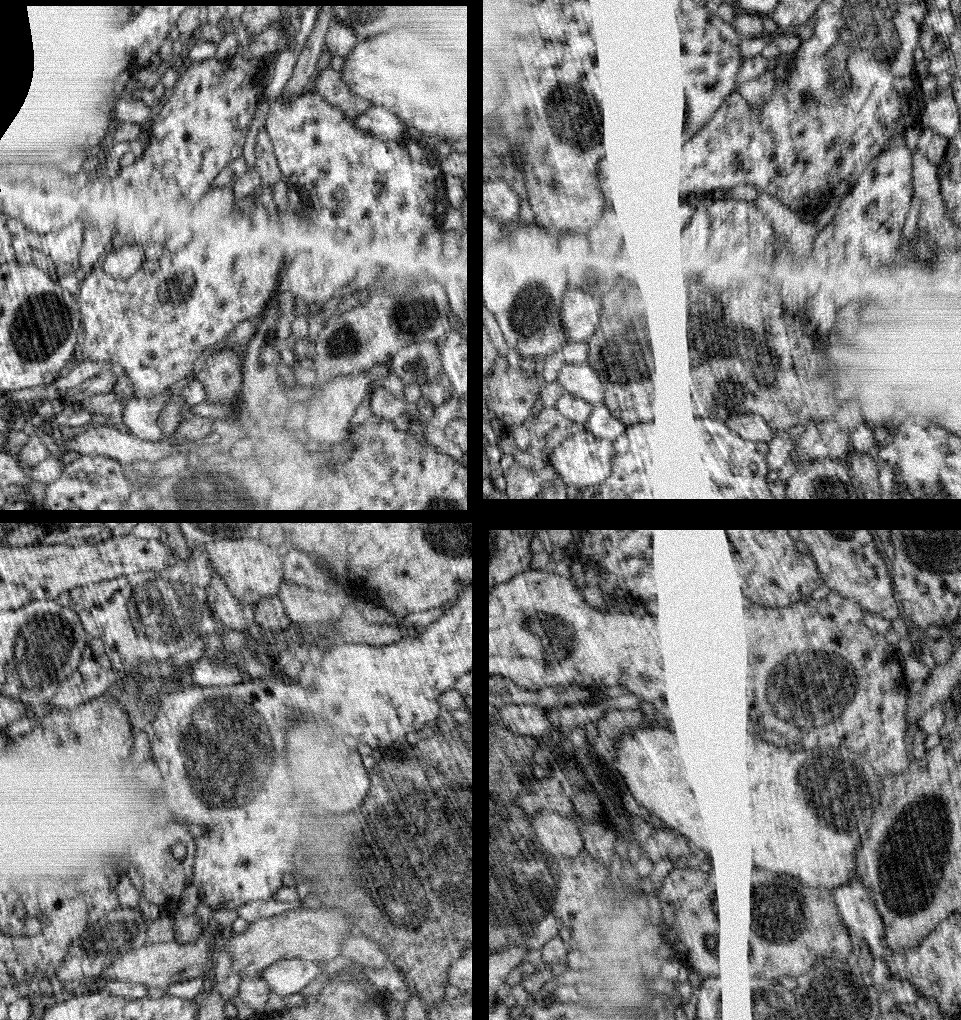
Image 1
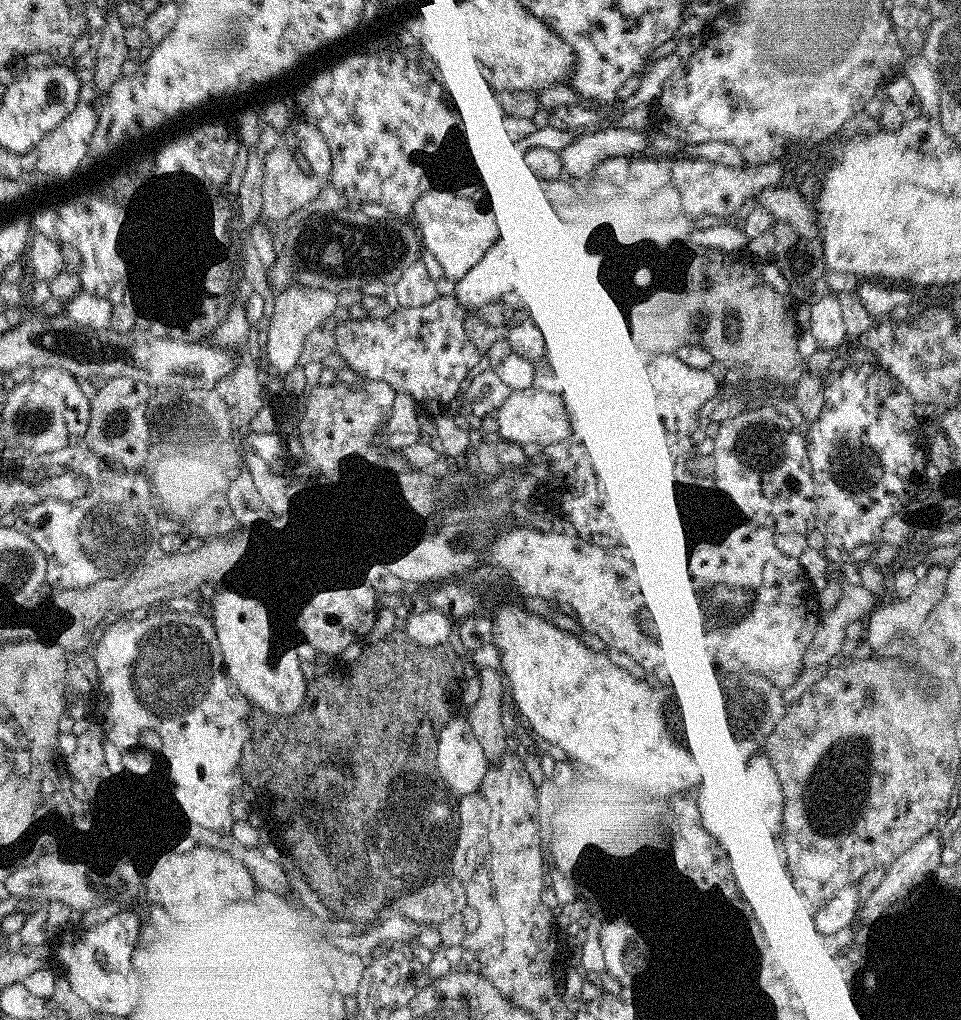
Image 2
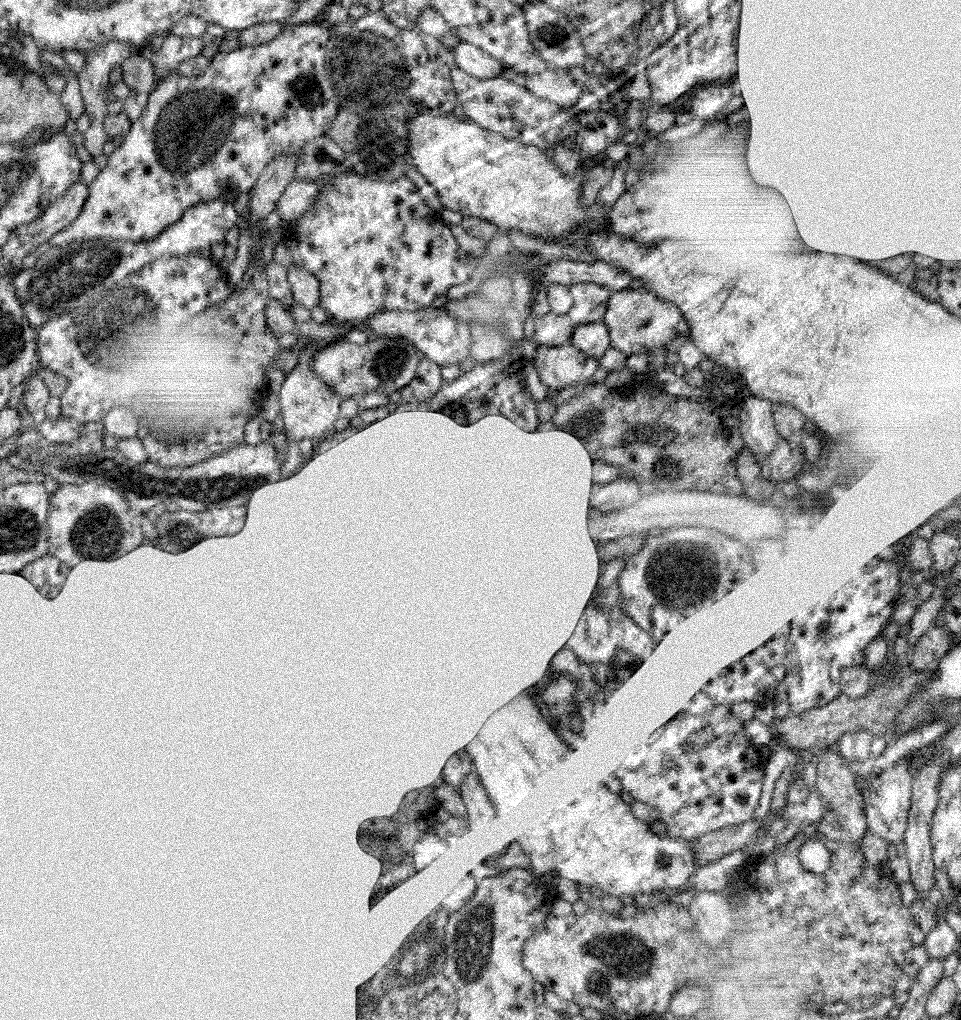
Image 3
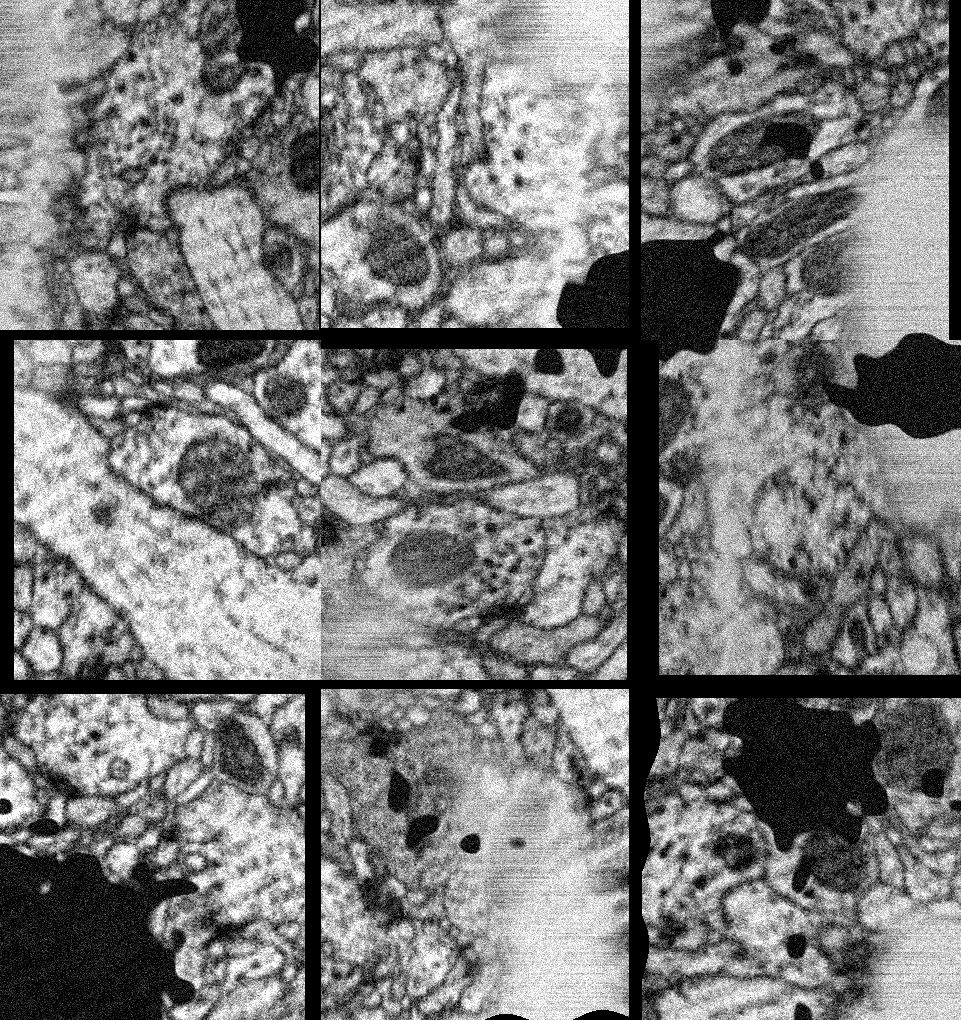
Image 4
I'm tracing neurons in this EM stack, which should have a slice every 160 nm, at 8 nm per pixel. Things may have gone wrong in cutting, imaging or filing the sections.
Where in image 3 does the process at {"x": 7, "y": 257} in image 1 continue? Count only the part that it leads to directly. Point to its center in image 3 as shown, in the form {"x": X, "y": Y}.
{"x": 27, "y": 238}

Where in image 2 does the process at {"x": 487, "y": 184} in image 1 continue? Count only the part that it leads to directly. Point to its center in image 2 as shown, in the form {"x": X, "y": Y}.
{"x": 544, "y": 164}

